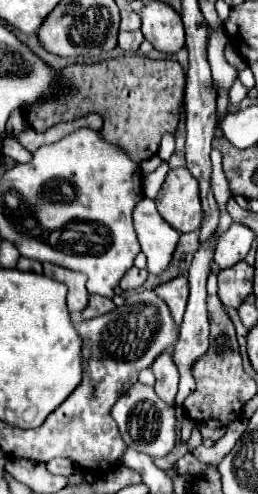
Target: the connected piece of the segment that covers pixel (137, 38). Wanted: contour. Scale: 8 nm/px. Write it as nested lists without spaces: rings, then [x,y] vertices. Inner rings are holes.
[[[140,30],[136,32],[120,32],[118,34],[118,46],[126,52],[136,52],[140,48],[140,44],[144,42],[144,36]]]

